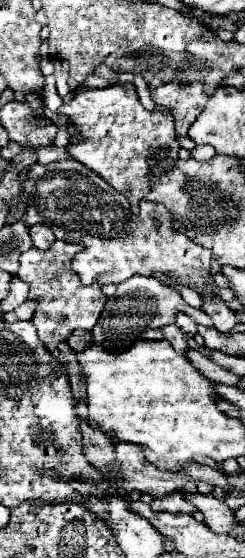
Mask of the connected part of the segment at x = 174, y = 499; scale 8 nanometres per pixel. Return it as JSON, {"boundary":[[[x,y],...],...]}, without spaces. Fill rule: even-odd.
{"boundary":[[[179,491],[169,493],[169,495],[161,497],[161,499],[153,499],[151,509],[153,511],[171,511],[171,513],[189,513],[189,515],[193,515],[197,511],[195,505],[185,501]]]}

